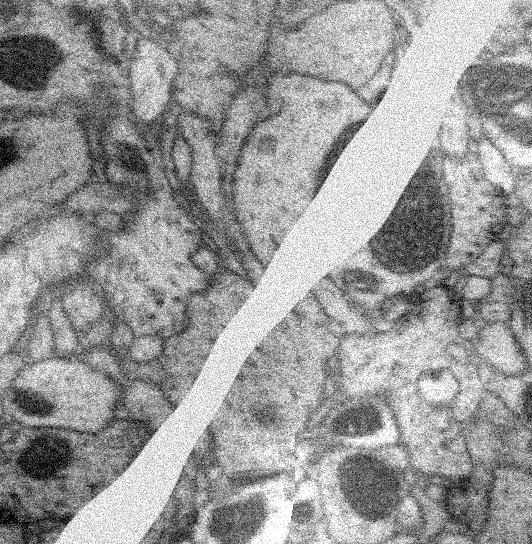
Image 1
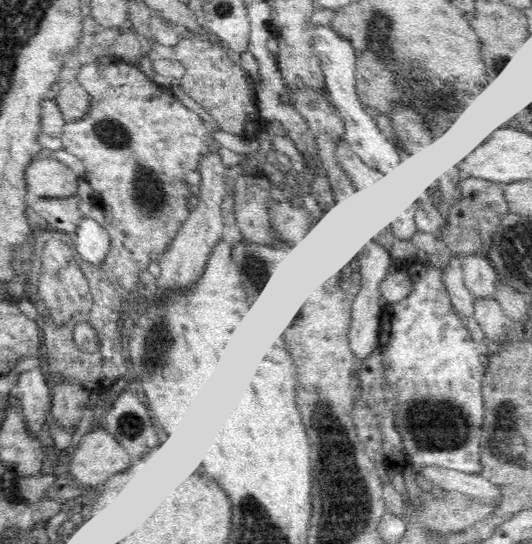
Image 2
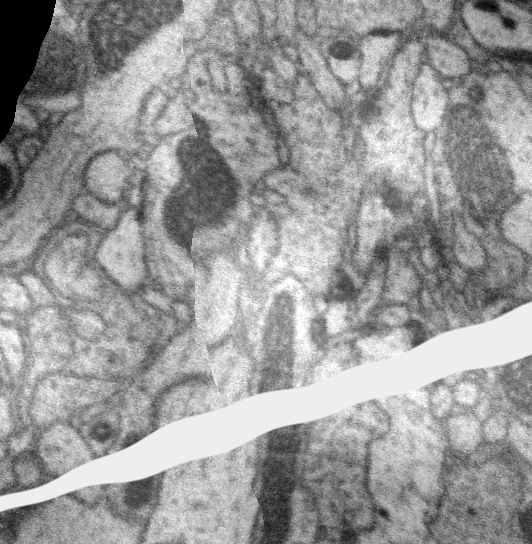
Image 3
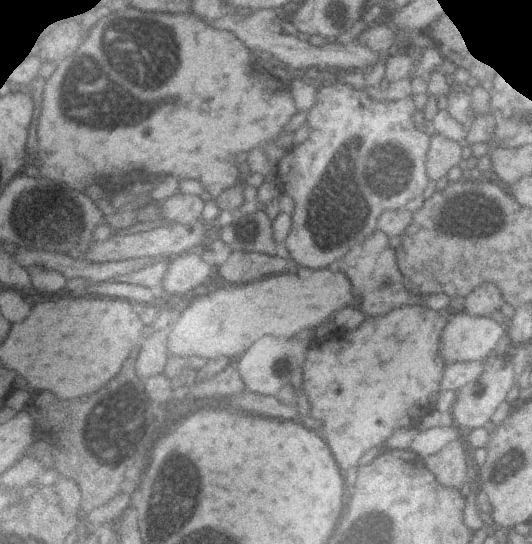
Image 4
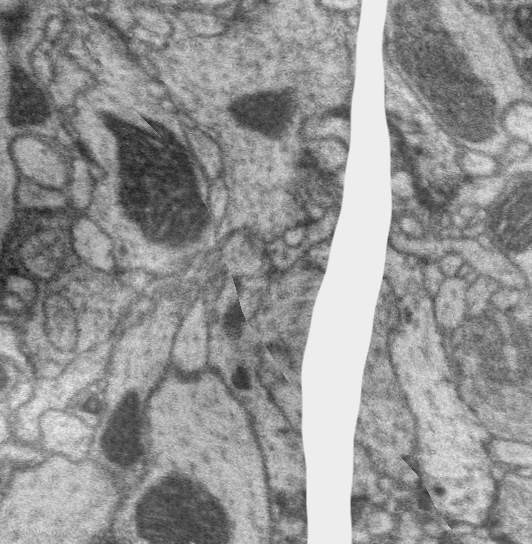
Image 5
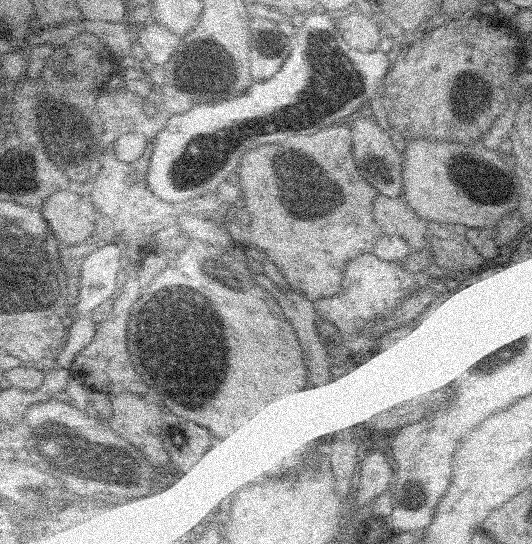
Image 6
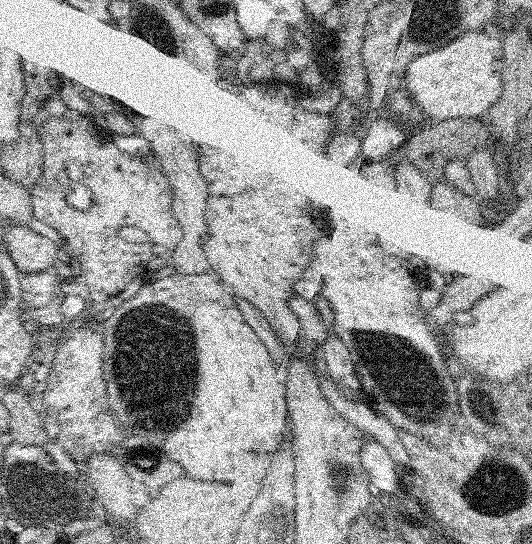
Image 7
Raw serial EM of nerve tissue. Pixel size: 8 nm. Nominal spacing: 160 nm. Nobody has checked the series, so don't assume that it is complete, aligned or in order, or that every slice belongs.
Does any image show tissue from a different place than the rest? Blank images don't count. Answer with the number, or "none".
4

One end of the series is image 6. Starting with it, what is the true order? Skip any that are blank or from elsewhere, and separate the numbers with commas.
6, 1, 7, 2, 3, 5

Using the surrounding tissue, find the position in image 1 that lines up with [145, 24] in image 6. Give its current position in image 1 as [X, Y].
[426, 532]

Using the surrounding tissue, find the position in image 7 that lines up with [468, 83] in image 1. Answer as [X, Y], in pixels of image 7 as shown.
[91, 503]

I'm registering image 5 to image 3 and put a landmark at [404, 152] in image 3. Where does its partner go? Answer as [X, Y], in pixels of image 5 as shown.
[316, 56]

